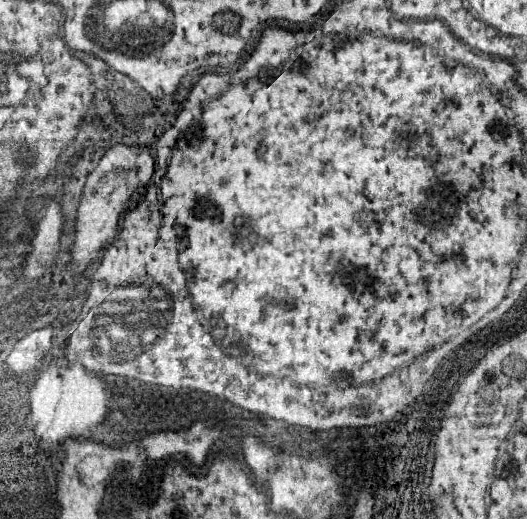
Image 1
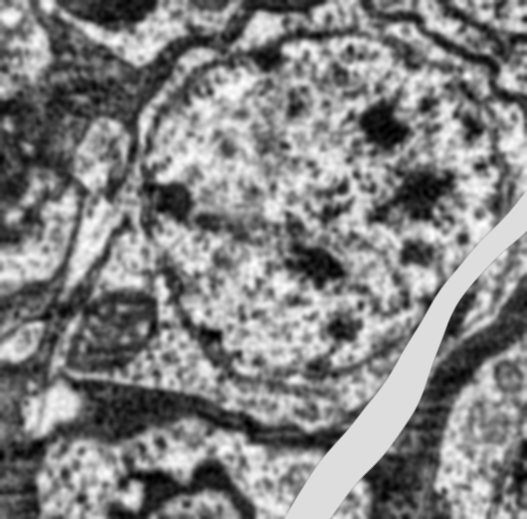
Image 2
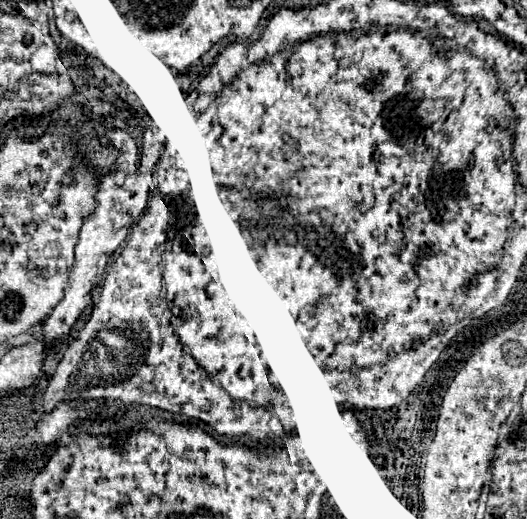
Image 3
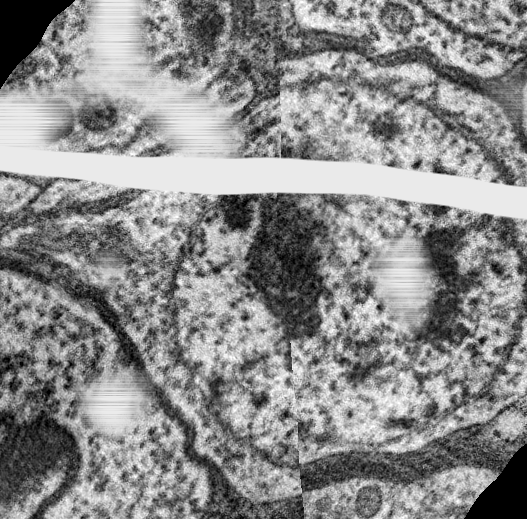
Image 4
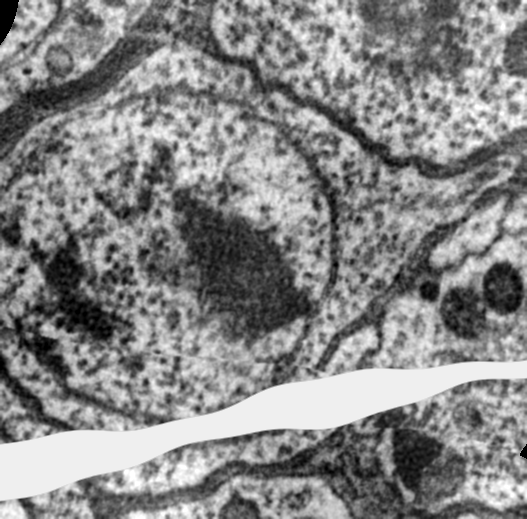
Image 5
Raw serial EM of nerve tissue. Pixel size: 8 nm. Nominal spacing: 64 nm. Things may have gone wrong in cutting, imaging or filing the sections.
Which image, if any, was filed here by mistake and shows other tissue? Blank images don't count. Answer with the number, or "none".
none

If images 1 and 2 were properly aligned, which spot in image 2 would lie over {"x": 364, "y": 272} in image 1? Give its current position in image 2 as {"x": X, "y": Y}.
{"x": 334, "y": 265}

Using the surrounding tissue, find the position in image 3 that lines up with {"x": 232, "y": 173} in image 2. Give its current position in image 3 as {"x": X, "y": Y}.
{"x": 263, "y": 172}

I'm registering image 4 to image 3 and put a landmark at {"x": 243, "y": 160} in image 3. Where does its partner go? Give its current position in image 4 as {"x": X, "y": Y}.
{"x": 297, "y": 149}

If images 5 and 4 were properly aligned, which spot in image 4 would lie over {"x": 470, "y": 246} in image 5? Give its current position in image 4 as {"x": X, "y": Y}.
{"x": 64, "y": 188}

